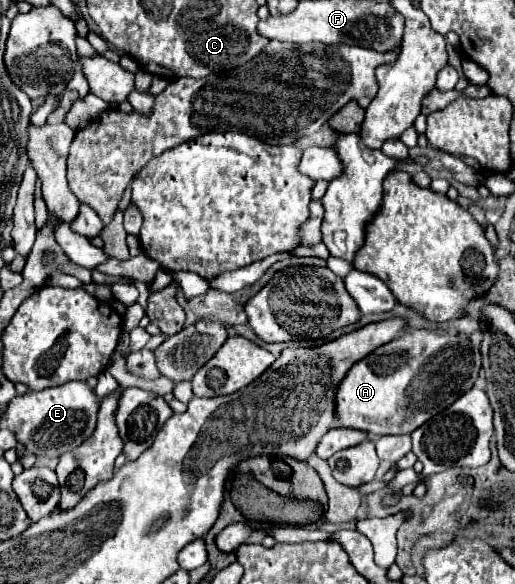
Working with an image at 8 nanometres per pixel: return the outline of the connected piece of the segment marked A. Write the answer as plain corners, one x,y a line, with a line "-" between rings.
406,330
404,336
380,346
346,372
334,398
338,418
332,428
362,430
370,438
412,434
474,386
480,364
480,352
466,336
438,334
434,330

